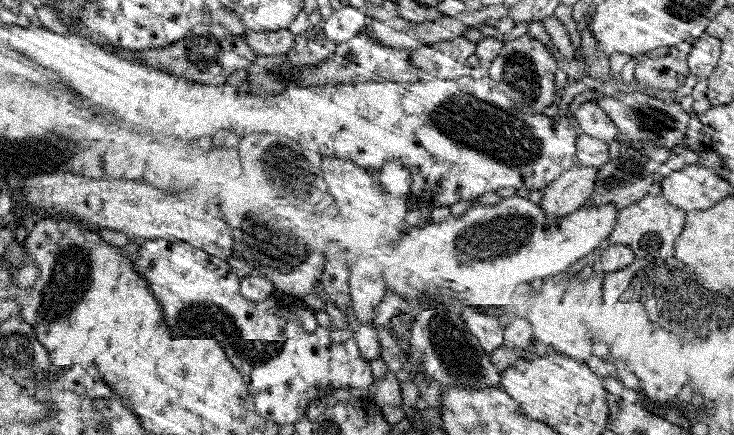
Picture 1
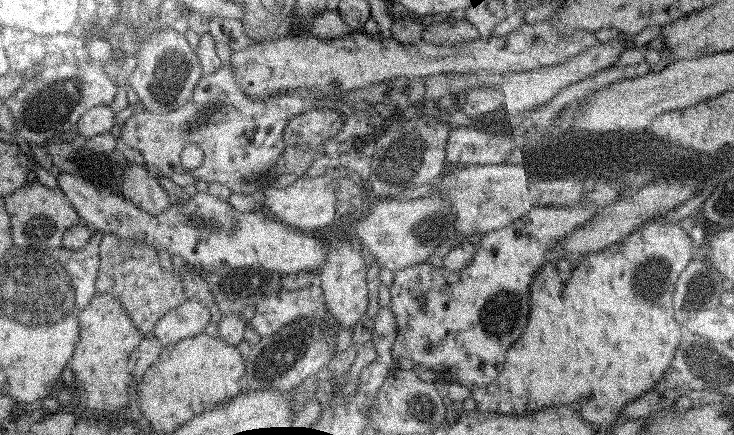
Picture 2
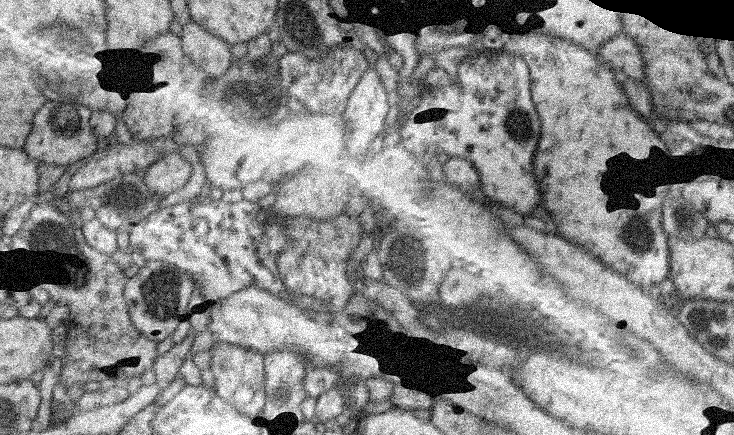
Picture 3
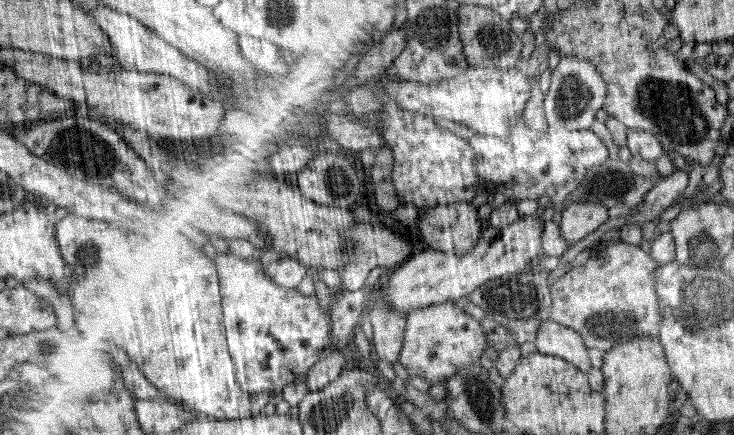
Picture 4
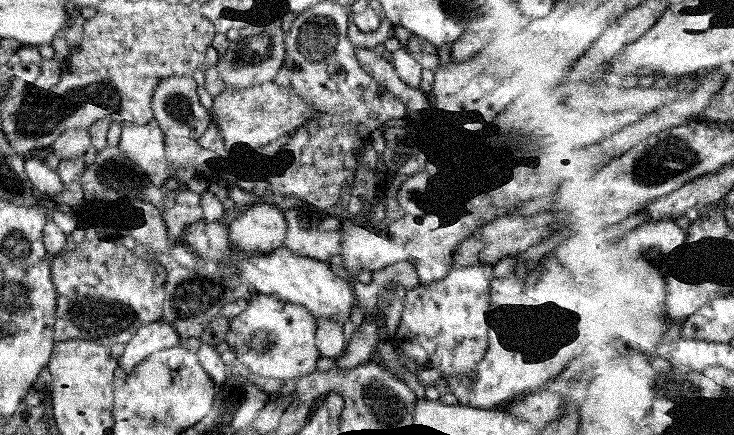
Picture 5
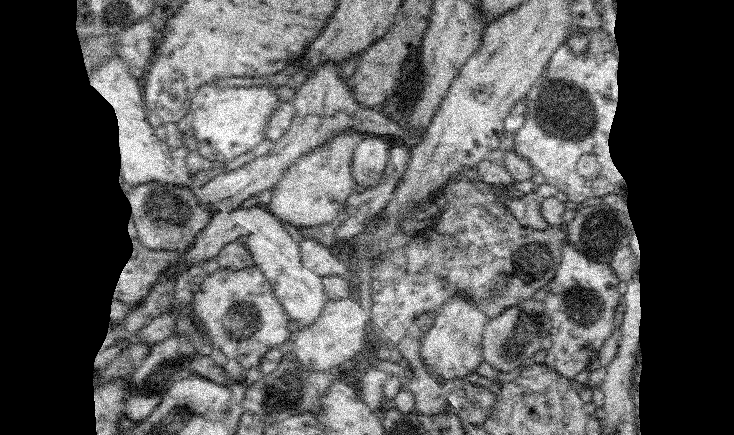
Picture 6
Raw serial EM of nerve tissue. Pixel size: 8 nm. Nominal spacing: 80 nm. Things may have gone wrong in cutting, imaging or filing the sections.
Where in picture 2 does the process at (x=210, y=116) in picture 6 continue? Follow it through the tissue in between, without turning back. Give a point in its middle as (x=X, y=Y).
(x=470, y=317)

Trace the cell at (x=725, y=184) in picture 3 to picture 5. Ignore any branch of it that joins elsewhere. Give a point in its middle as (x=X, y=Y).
(x=706, y=335)

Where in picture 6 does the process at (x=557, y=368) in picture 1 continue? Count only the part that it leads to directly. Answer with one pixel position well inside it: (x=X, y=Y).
(x=196, y=420)

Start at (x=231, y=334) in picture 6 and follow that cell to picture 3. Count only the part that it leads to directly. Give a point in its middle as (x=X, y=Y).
(x=324, y=85)

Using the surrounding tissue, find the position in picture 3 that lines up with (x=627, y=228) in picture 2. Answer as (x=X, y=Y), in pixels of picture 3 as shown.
(x=607, y=276)

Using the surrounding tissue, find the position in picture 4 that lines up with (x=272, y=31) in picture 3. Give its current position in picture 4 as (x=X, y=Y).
(x=496, y=369)

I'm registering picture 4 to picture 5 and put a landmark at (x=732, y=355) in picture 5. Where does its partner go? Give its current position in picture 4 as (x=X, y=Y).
(x=15, y=346)

